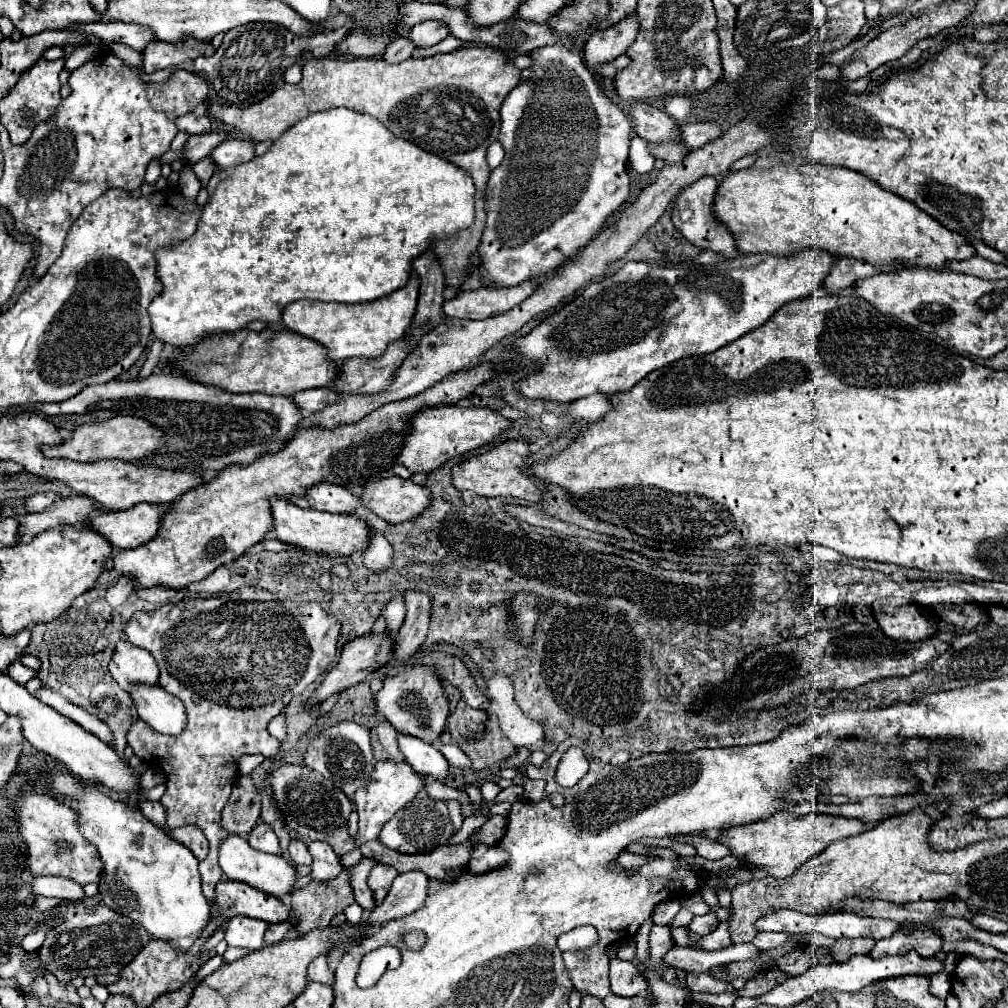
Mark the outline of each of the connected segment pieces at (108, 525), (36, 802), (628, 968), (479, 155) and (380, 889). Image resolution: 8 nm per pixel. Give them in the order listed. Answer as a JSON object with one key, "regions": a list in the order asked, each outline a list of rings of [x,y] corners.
{"regions":[[[[137,504],[121,512],[99,514],[89,526],[99,530],[115,548],[137,548],[157,536],[161,518],[173,504]]],[[[21,794],[13,798],[13,810],[15,822],[19,824],[19,836],[27,846],[27,868],[33,874],[57,874],[71,878],[81,886],[97,882],[101,876],[101,858],[97,858],[97,848],[89,840],[81,838],[75,826],[75,814],[67,804],[57,802],[51,796]]],[[[613,958],[609,964],[609,984],[615,996],[637,996],[647,990],[641,968],[619,958]]],[[[463,46],[455,52],[447,54],[435,54],[429,58],[409,58],[399,64],[387,64],[381,58],[359,58],[359,60],[333,60],[333,58],[317,58],[309,60],[303,64],[303,80],[299,84],[283,84],[277,88],[269,98],[265,98],[259,104],[253,104],[249,108],[237,108],[237,106],[223,106],[223,104],[213,104],[209,108],[209,114],[215,118],[223,120],[229,126],[235,126],[241,134],[245,134],[253,142],[263,142],[263,140],[277,140],[281,134],[291,128],[295,122],[307,118],[313,112],[321,110],[331,110],[331,108],[351,108],[355,112],[365,112],[375,116],[379,122],[383,122],[395,136],[407,138],[419,148],[437,154],[451,164],[455,164],[461,170],[467,170],[475,182],[475,222],[471,228],[459,230],[447,240],[437,240],[435,242],[435,254],[441,258],[441,266],[445,270],[447,286],[457,288],[463,280],[465,266],[469,266],[471,254],[477,250],[485,226],[485,186],[489,178],[489,164],[485,160],[487,148],[497,140],[499,136],[499,108],[503,98],[519,84],[521,80],[521,70],[509,60],[509,56],[491,46]]],[[[377,864],[377,866],[369,872],[367,884],[369,884],[371,892],[375,894],[375,904],[377,904],[377,906],[385,900],[389,888],[391,888],[391,882],[395,880],[397,874],[399,874],[397,870],[393,870],[391,866],[385,866],[385,864]]]]}

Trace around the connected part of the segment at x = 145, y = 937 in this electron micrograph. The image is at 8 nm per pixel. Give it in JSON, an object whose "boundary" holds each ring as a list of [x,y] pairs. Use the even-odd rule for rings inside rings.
{"boundary":[[[83,900],[61,902],[41,920],[37,920],[37,928],[45,922],[57,920],[55,926],[47,932],[45,942],[37,950],[43,968],[53,974],[59,982],[67,982],[73,978],[87,978],[99,974],[119,974],[135,956],[141,946],[145,946],[151,936],[143,926],[137,926],[131,918],[117,914],[115,910],[97,904],[93,912],[89,912]]]}

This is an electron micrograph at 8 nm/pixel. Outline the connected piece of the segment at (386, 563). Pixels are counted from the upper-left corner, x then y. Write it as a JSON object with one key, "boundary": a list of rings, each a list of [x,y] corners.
{"boundary":[[[371,528],[371,540],[367,550],[363,552],[363,562],[369,570],[387,570],[391,568],[391,558],[393,558],[393,548],[387,542],[387,538],[383,536],[383,532]]]}

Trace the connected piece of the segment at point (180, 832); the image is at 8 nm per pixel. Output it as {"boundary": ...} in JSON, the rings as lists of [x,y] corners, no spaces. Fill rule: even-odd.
{"boundary":[[[181,826],[171,830],[171,836],[179,842],[183,842],[199,860],[205,860],[209,844],[207,838],[201,834],[201,830],[197,830],[197,826]]]}

